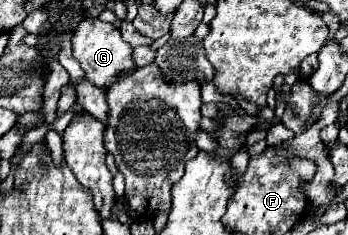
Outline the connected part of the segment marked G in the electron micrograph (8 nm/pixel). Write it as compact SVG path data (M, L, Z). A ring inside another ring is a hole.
M85 16L77 28L73 30L71 36L71 46L73 46L73 58L81 64L81 68L85 70L85 76L89 82L93 82L99 88L109 86L111 80L115 80L115 76L123 74L123 70L133 70L135 64L131 60L131 44L127 44L121 36L121 30L115 28L113 24L105 24L99 18L93 16Z

